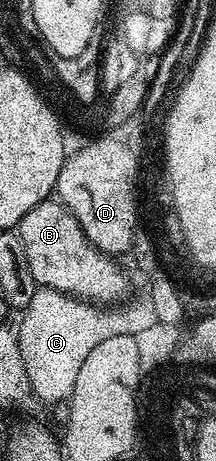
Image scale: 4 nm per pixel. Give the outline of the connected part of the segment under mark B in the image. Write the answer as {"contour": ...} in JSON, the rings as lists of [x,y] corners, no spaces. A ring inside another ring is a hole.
{"contour":[[[49,198],[34,206],[30,214],[20,219],[18,231],[26,250],[26,262],[30,262],[30,274],[34,274],[39,287],[53,288],[97,306],[112,306],[125,299],[127,274],[113,257],[94,247],[78,219],[59,199]]]}

